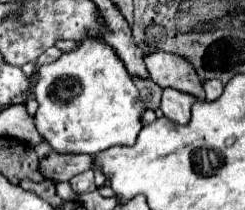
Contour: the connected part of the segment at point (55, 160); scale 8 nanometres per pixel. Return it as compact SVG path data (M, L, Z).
M38 143L32 147L40 159L40 171L54 181L70 181L74 175L92 169L92 155L62 155L50 149L48 143Z

